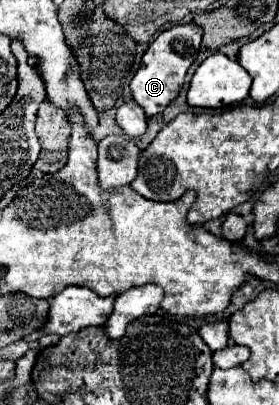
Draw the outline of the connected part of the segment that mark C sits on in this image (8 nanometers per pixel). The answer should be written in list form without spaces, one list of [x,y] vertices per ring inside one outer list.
[[[195,23],[173,25],[171,29],[159,33],[159,37],[147,47],[141,67],[135,73],[135,77],[131,79],[133,99],[145,109],[147,117],[161,113],[179,95],[179,91],[183,89],[183,83],[185,83],[187,69],[197,59],[197,53],[201,47],[201,37],[203,37],[203,31]]]

